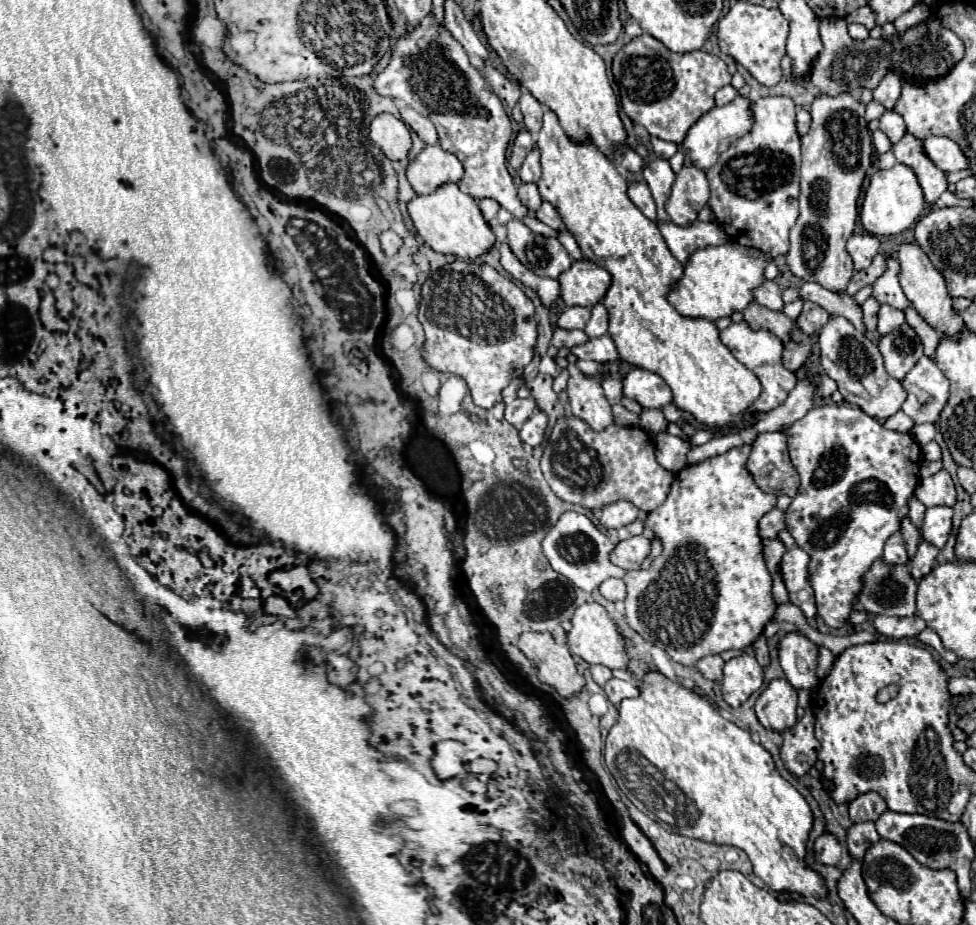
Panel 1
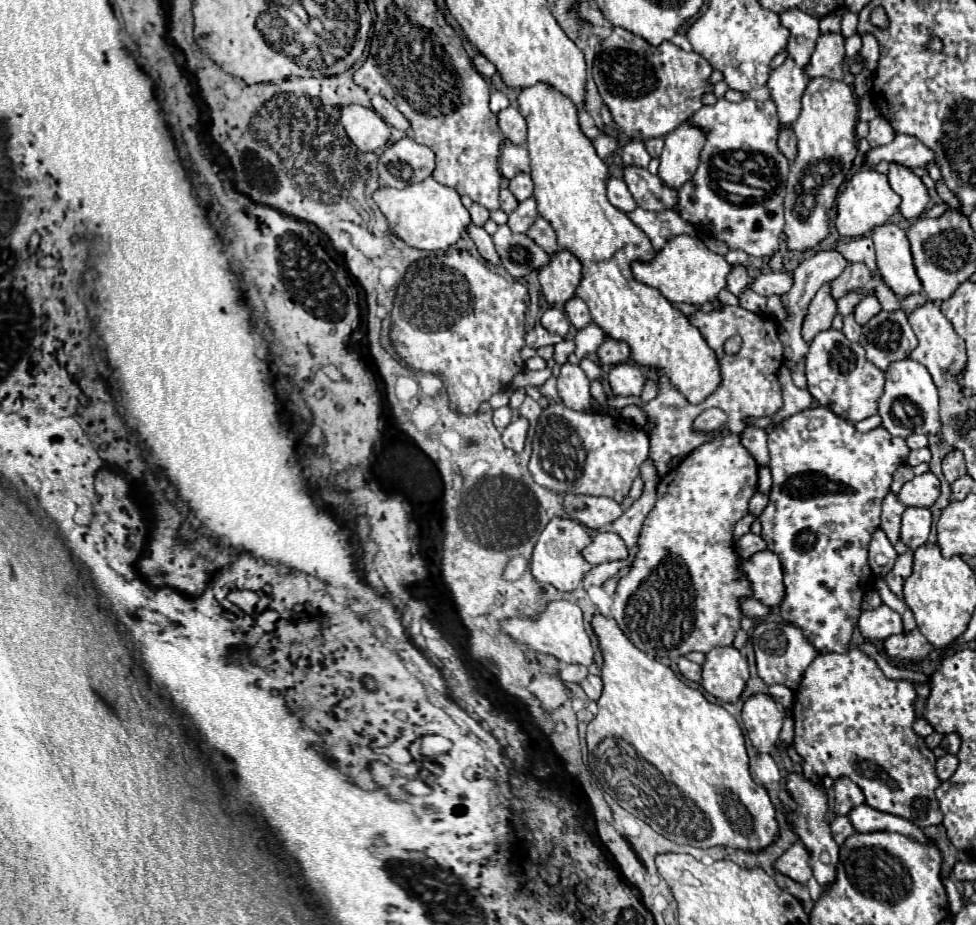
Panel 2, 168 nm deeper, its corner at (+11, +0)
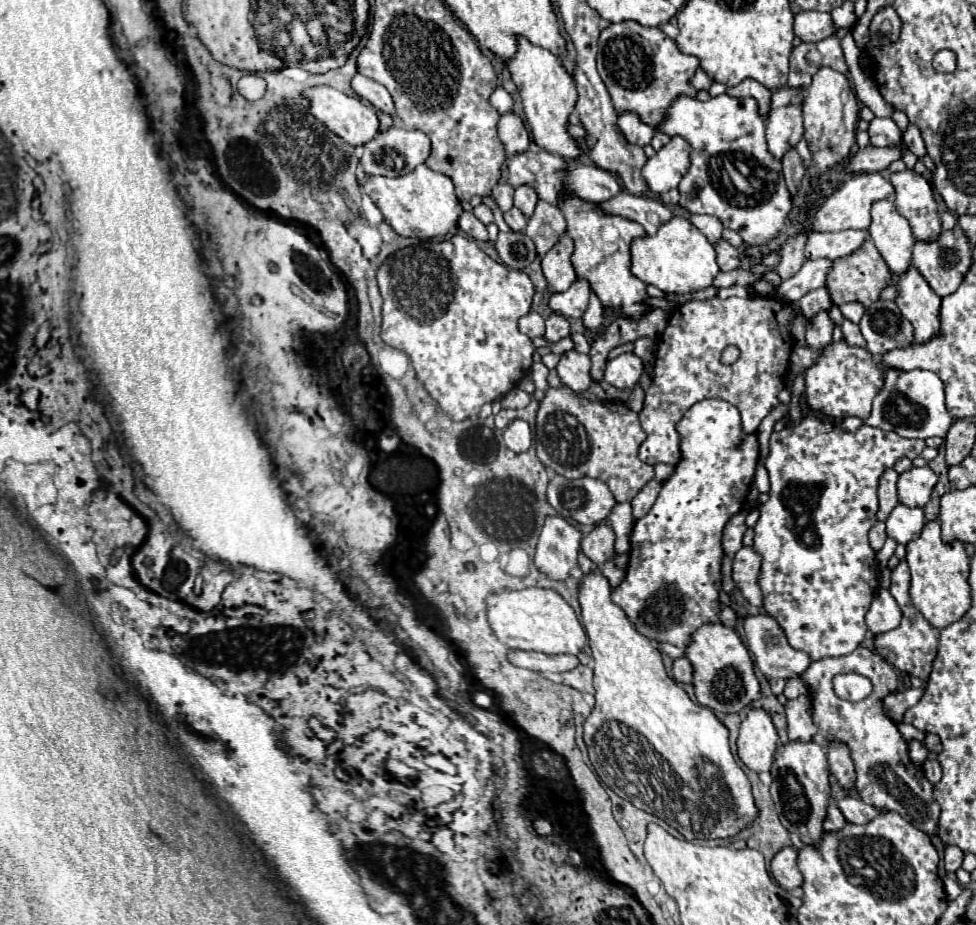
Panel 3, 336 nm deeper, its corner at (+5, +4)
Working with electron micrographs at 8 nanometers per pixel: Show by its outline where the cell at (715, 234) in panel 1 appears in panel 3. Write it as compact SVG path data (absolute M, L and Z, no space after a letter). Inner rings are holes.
M623 190L619 196L603 202L601 208L607 214L619 214L619 216L623 216L627 220L639 222L647 230L649 236L653 236L665 222L669 222L675 216L659 200L649 200L649 198L633 196L627 190Z

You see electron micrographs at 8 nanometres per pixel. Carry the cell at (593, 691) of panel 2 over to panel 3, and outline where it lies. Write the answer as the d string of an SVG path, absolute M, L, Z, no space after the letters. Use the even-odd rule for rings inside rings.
M579 666L571 672L561 674L561 678L563 678L563 684L567 684L571 688L577 688L579 692L589 692L589 694L595 692L595 688L593 688L593 670L589 666Z

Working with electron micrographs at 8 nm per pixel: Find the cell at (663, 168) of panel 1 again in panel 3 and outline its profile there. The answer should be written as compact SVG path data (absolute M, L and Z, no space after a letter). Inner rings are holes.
M623 114L617 120L619 130L623 132L623 136L627 138L629 144L639 144L639 146L647 146L655 134L655 130L647 124L643 124L639 120L639 116L635 114Z

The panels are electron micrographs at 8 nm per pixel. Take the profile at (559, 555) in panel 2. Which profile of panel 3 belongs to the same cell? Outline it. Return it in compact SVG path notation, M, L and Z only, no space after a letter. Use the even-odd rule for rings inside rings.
M561 516L547 518L545 526L541 530L541 536L539 536L539 544L537 544L537 558L533 558L537 570L543 572L551 580L559 580L559 582L567 580L571 570L579 566L577 556L581 552L581 538L583 538L583 534L575 526L571 526L565 518L561 518Z

